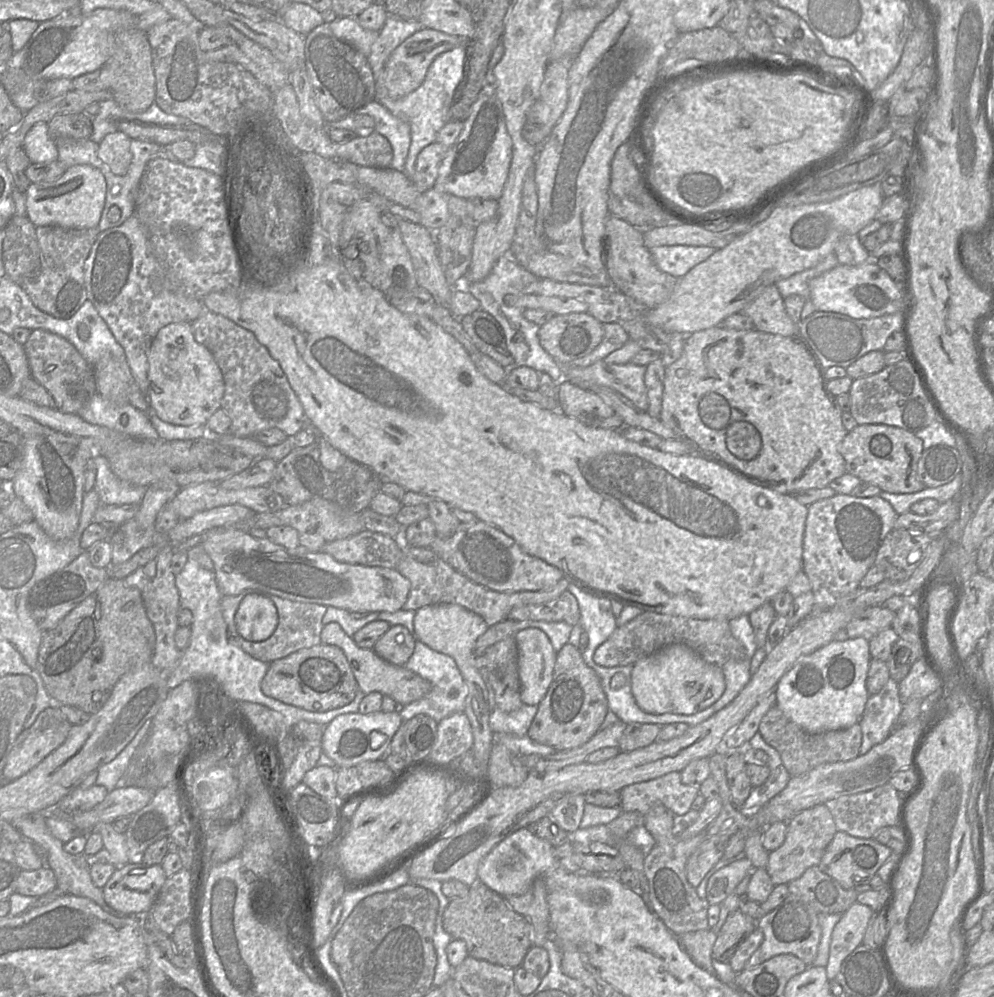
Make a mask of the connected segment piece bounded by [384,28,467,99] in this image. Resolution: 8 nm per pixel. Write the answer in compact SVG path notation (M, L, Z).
M421 28L404 40L390 55L384 67L384 85L391 99L401 98L421 86L433 60L457 46L465 46L467 39L429 28Z

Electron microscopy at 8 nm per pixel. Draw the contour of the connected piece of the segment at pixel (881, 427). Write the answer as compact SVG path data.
M885 424L857 425L839 445L846 472L893 494L914 493L926 488L917 477L917 465L923 451L923 441L914 432Z

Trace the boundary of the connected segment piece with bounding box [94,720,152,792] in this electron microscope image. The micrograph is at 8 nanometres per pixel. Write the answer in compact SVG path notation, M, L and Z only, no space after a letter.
M147 720L131 742L112 761L97 769L98 777L94 784L106 787L108 792L117 787L117 783L124 776L137 747L148 735L151 725L152 720Z

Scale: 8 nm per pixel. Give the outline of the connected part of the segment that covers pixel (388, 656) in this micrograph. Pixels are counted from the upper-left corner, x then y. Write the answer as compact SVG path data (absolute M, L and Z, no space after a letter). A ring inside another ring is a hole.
M402 625L391 626L373 647L373 651L379 657L397 666L405 666L414 649L414 638Z

